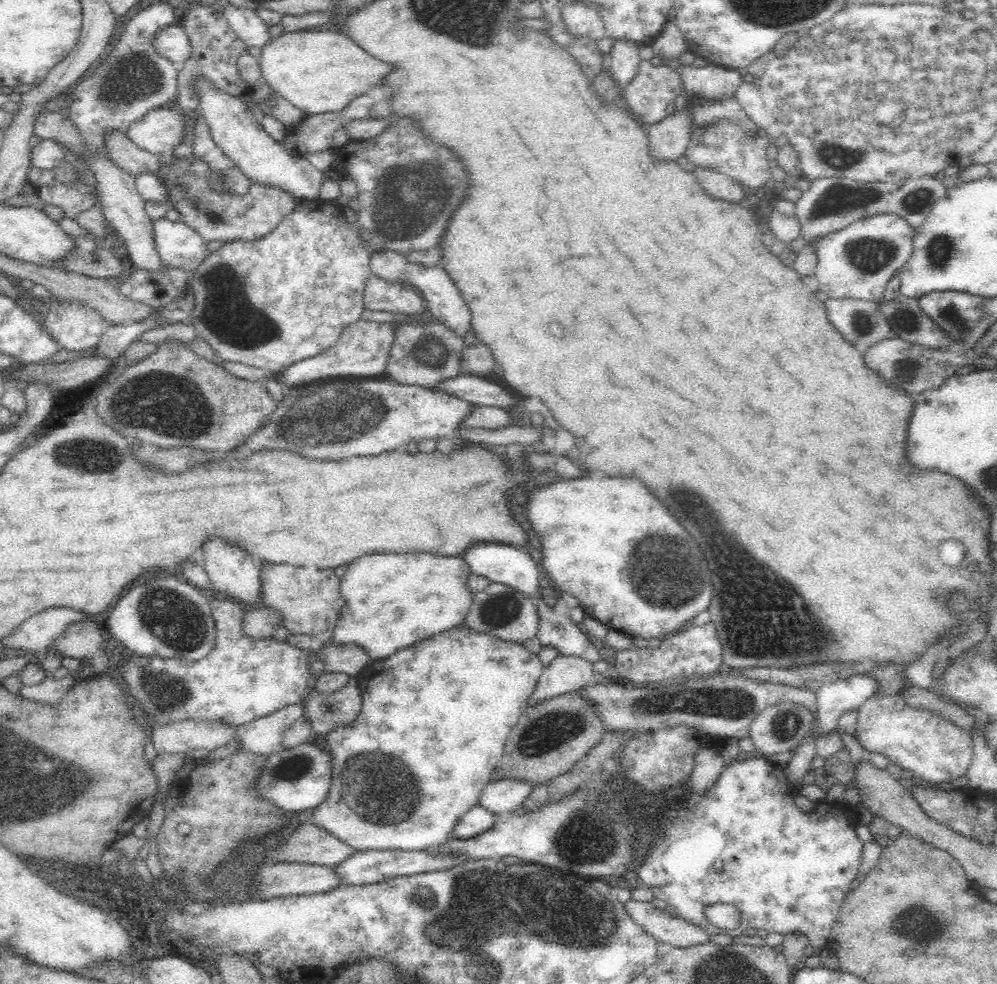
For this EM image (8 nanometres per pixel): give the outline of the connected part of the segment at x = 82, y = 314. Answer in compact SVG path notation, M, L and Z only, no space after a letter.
M54 301L43 321L60 349L75 352L97 346L111 325L94 309L78 302Z

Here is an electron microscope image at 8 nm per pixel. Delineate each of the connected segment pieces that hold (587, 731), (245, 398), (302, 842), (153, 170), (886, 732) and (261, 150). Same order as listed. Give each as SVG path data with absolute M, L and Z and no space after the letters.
M584 688L546 698L536 706L526 707L526 710L522 711L518 722L506 736L499 765L504 769L505 776L512 779L529 780L535 784L554 778L568 772L575 762L581 761L589 750L602 740L606 726L601 707L597 706L597 702L593 698L589 698L589 695L585 694Z
M166 341L162 343L164 348L160 348L150 358L146 357L134 366L122 368L114 384L106 387L97 397L99 407L96 415L108 426L124 436L132 436L136 441L156 446L192 446L202 448L208 454L234 453L253 434L274 422L278 403L270 395L265 379L252 382L234 377L220 365L203 360L174 342Z
M314 822L306 823L300 827L298 832L294 832L292 838L284 846L284 850L277 850L276 844L270 846L266 852L266 860L273 862L296 862L296 863L313 863L314 865L324 865L338 867L342 862L346 862L348 858L352 858L356 854L354 847L346 844L338 835L330 833L326 827L320 826Z
M120 133L110 137L110 154L112 163L133 177L144 173L156 175L164 168L163 157L143 150L130 137Z
M876 694L859 706L858 720L854 738L863 746L866 753L876 752L888 757L888 760L901 766L904 770L911 770L913 774L922 778L926 783L947 782L964 775L968 770L973 755L973 737L970 731L958 726L948 714L943 714L934 706L910 706L908 699L901 694Z
M204 85L201 90L201 101L198 107L201 107L201 114L205 114L205 120L212 133L214 143L216 143L233 162L237 163L239 170L250 178L252 182L278 189L283 193L288 193L288 195L298 201L320 199L320 190L322 190L322 183L327 178L327 173L318 170L317 167L301 153L289 150L288 146L274 139L274 136L265 129L258 114L242 103L240 99L220 92L218 89L210 87L210 85Z

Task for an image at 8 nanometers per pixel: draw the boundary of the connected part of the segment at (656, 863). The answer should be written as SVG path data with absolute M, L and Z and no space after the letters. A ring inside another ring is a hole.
M754 754L752 756L742 756L741 759L725 767L721 779L717 785L707 794L707 797L700 799L696 795L684 796L684 804L682 806L674 806L672 812L666 812L666 818L662 820L662 824L658 826L664 837L657 843L657 847L652 851L651 855L643 863L632 876L634 882L641 886L649 887L654 893L654 898L665 901L668 906L676 909L677 916L708 930L712 935L727 934L728 936L736 936L743 939L747 930L755 931L759 928L768 930L768 932L782 933L800 933L809 938L809 945L817 951L819 948L827 948L830 932L836 922L838 913L840 912L841 903L847 894L847 889L851 886L854 878L860 874L862 862L865 861L865 843L858 837L858 818L852 814L850 806L844 806L841 802L840 806L836 801L821 800L814 805L813 809L802 810L795 801L796 791L789 786L785 769L779 765L774 765L765 756ZM716 903L733 904L740 911L740 924L735 929L718 928L712 924L706 916L705 910L707 906Z

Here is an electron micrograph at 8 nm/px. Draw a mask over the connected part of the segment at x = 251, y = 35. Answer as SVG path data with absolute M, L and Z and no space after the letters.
M230 5L224 11L232 30L248 48L264 49L273 44L277 38L270 34L269 25L253 10L232 8Z

